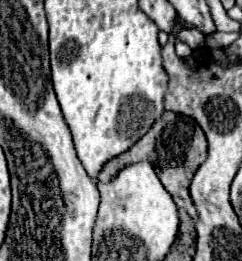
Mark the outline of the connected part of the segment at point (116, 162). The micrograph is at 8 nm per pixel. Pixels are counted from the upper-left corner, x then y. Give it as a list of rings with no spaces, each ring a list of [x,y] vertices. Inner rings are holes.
[[[164,111],[162,117],[154,121],[150,131],[142,139],[138,139],[128,151],[110,159],[102,167],[102,171],[98,173],[98,181],[110,181],[124,165],[130,165],[136,161],[150,161],[156,175],[162,179],[166,191],[172,195],[174,203],[178,207],[186,209],[192,219],[196,219],[196,209],[188,197],[188,185],[192,181],[194,171],[200,167],[200,163],[204,159],[206,159],[206,137],[204,137],[204,131],[200,129],[200,125],[192,117],[172,113],[172,111]],[[148,147],[150,147],[150,155],[148,155]]]

